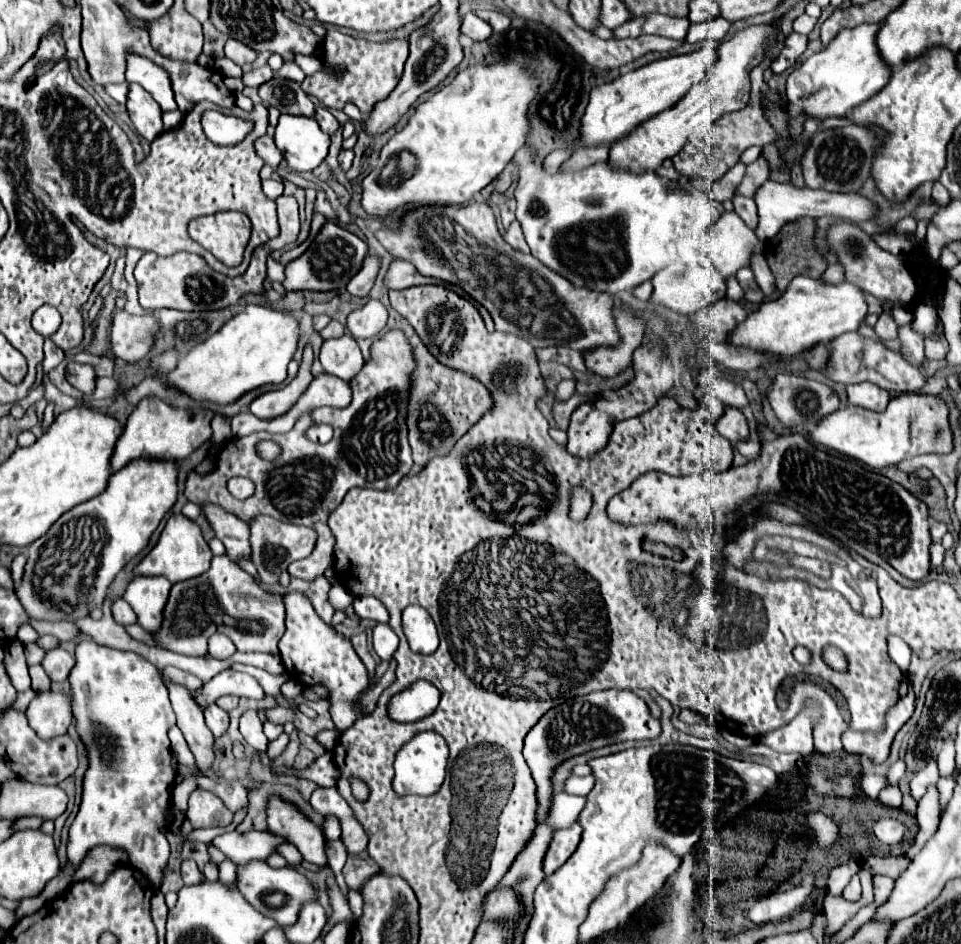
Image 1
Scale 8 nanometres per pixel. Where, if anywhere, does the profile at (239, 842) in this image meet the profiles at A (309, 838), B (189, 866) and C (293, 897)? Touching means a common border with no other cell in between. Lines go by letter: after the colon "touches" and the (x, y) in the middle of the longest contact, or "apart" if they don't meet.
A: touches (278, 835)
B: apart
C: touches (252, 860)

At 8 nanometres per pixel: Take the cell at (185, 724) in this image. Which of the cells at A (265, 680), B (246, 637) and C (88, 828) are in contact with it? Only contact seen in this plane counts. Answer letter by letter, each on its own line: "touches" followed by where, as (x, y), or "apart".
A: apart
B: apart
C: touches (170, 702)

